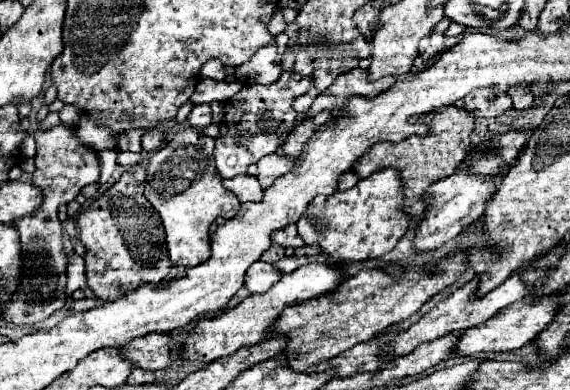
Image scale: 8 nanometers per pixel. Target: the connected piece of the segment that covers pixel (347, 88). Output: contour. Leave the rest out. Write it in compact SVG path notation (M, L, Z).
M355 68L349 70L347 74L341 74L327 90L323 96L319 96L319 100L315 100L315 104L319 106L317 112L329 108L335 116L339 116L343 112L343 104L347 98L353 96L363 96L363 98L375 98L377 94L389 90L389 86L395 84L393 76L381 78L381 80L369 80L367 78L367 70Z

